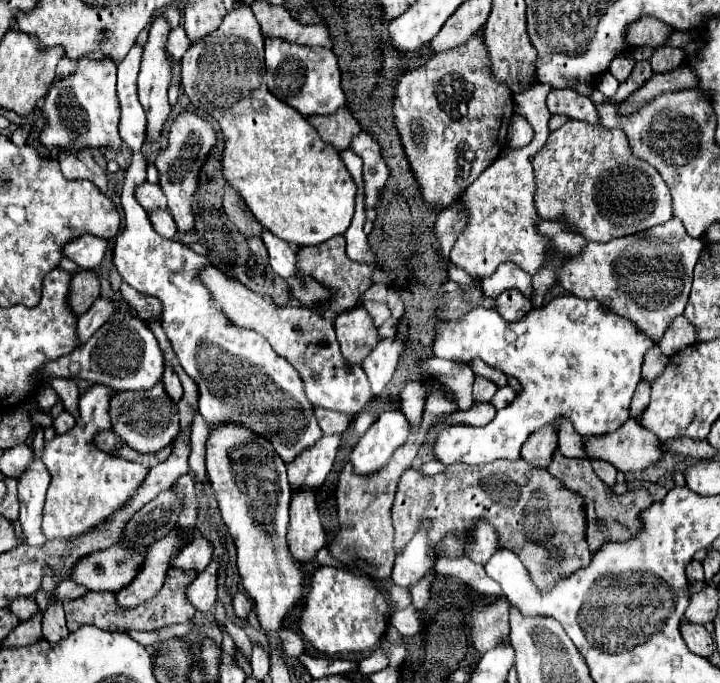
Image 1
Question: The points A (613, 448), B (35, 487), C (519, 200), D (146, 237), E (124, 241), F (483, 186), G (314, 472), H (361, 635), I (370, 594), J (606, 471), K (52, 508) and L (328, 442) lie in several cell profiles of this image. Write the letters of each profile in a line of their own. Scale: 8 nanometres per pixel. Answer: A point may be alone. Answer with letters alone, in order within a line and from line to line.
A
B
C F
D E
G L
H I
J
K

